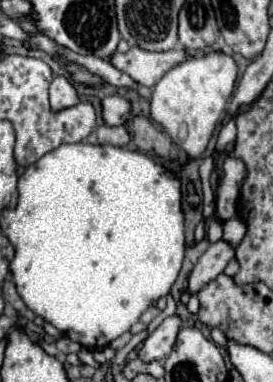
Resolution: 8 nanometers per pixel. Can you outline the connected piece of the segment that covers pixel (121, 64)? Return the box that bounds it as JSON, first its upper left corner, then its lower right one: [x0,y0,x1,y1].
[110,47,190,87]

